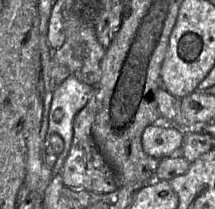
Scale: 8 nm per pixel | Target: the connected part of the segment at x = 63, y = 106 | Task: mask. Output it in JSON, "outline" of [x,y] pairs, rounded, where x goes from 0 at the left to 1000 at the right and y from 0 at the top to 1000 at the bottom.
{"outline":[[[326,359],[247,431],[228,541],[223,641],[260,636],[298,675],[298,713],[270,742],[247,799],[251,828],[284,818],[340,675],[340,584],[358,541],[400,502],[447,411],[433,416]]]}

